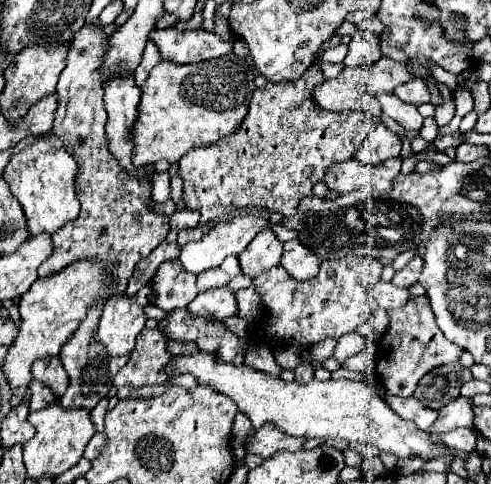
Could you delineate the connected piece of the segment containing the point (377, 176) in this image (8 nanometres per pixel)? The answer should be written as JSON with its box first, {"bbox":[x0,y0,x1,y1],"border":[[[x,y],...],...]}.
{"bbox":[325,157,401,195],"border":[[[401,157],[389,159],[381,165],[367,167],[359,161],[351,159],[345,163],[331,165],[325,173],[325,185],[335,191],[337,195],[345,195],[349,191],[357,189],[377,189],[387,191],[393,185],[393,179],[399,175],[401,169]]]}

